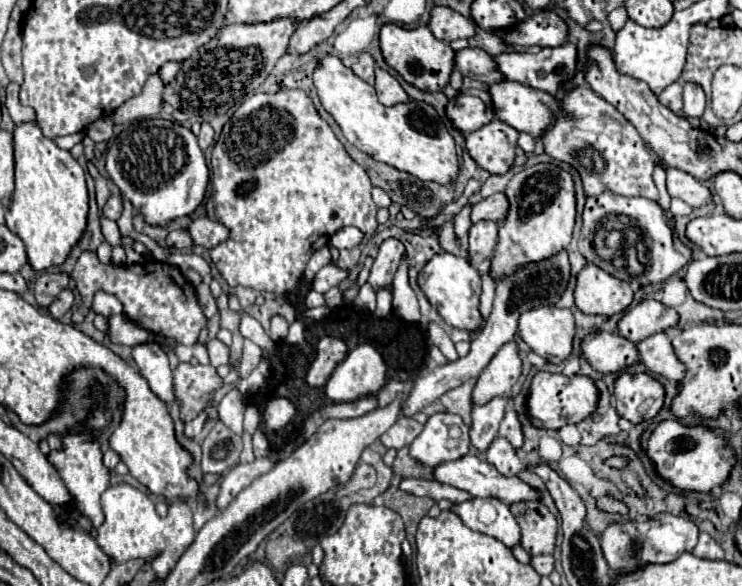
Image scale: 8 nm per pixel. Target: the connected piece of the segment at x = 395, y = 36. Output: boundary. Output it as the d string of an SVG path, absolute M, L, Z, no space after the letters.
M384 24L380 28L380 50L390 68L394 68L408 84L424 92L440 92L454 68L454 50L448 42L434 38L428 26L404 28L398 24Z

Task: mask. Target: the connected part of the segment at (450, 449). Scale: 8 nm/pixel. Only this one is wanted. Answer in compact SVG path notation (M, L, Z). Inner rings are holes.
M438 412L426 420L424 430L410 444L410 456L420 464L434 468L442 462L462 458L468 454L468 448L468 426L462 422L462 418L450 412ZM450 426L460 428L458 438L450 436Z

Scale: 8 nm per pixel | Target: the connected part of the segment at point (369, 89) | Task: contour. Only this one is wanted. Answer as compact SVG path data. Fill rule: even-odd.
M332 54L320 58L312 72L312 80L324 110L336 120L346 140L358 150L420 180L448 184L458 176L454 140L432 106L424 102L406 102L390 108L382 106L376 98L374 86L360 80L350 68L342 64L338 56Z

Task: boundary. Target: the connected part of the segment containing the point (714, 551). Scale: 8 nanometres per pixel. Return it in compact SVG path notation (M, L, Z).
M700 532L698 544L696 544L696 548L694 548L692 554L698 556L698 558L706 558L706 560L722 560L722 558L724 558L722 548L720 548L720 546L716 544L716 540L714 540L710 534L706 534L706 532Z

